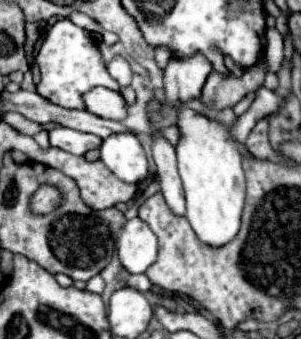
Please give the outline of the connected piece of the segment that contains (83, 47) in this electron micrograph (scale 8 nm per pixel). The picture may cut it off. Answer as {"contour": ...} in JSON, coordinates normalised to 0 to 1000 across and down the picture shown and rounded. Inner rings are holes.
{"contour":[[[203,53],[176,77],[150,83],[143,124],[116,165],[116,183],[136,206],[136,242],[123,248],[123,277],[189,313],[282,324],[276,277],[289,277],[289,265],[309,265],[316,254],[349,254],[399,271],[402,257],[355,212],[336,147],[309,118],[309,106],[289,88],[249,77],[223,53]]]}

